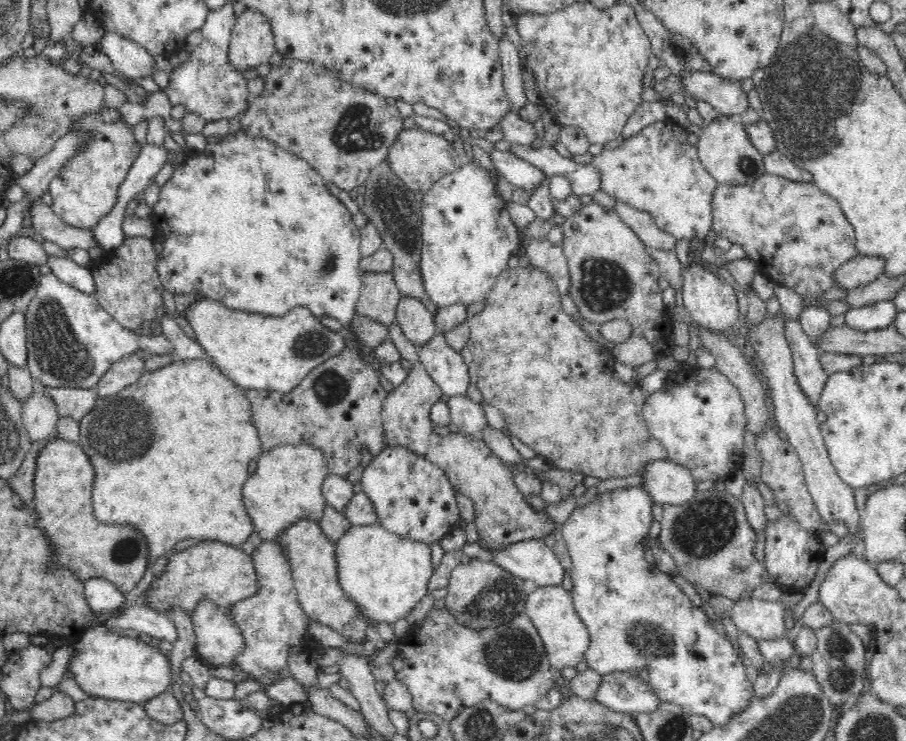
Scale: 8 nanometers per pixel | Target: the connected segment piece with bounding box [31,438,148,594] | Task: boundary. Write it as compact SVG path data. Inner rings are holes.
M57 438L42 447L36 456L31 492L33 504L38 506L38 524L56 546L56 566L66 564L72 568L82 584L88 578L102 578L116 585L123 594L136 588L148 568L142 536L130 532L130 528L114 528L119 525L98 522L91 514L91 463L78 444Z

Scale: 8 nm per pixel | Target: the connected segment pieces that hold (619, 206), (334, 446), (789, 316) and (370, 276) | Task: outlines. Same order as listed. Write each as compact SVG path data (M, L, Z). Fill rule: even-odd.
M617 199L616 202L615 214L618 214L622 222L626 223L626 226L630 227L630 230L634 231L634 234L638 235L638 238L650 250L675 250L676 238L662 231L654 219L650 218L650 215Z
M346 348L342 353L310 370L290 393L244 390L244 399L250 403L251 426L254 426L255 432L260 436L259 442L264 450L282 444L311 445L322 450L327 471L341 477L346 477L358 467L364 454L378 454L388 445L382 424L382 405L386 396L386 390L380 384L376 370L352 348Z
M775 283L773 290L775 298L778 299L779 308L770 318L762 320L762 324L748 326L749 343L754 346L757 354L762 358L765 376L769 377L769 388L773 390L776 423L782 435L795 448L802 462L803 475L814 504L822 516L834 516L835 520L842 521L846 525L847 534L851 535L860 530L862 516L861 511L856 509L856 490L838 476L833 462L830 461L825 440L821 435L818 419L816 419L818 408L808 403L808 399L804 397L803 392L796 385L796 379L791 374L793 355L789 341L786 339L787 325L790 322L799 322L804 308L821 306L815 305L818 304L817 300L807 295L802 296L786 285Z
M391 272L361 273L358 300L354 310L357 315L368 317L386 327L395 321L395 309L398 306L400 292Z

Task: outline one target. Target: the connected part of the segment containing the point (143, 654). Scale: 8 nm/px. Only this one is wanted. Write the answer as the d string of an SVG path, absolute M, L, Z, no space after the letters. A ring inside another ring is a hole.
M96 625L88 628L71 644L74 648L73 658L66 672L70 671L78 685L88 696L102 697L110 700L130 701L143 704L159 693L182 689L179 679L173 678L172 666L163 647L143 637L110 633L105 626Z

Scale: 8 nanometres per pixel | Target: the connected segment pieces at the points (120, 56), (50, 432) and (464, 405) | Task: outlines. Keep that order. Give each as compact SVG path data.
M104 29L104 36L97 45L111 59L116 70L123 78L146 78L154 72L154 55L146 54L146 50L132 40L126 40L121 33Z
M32 392L21 402L21 419L33 441L43 441L56 434L58 407L45 392Z
M457 395L448 400L451 420L457 425L460 432L473 437L480 437L486 428L486 414L482 405L474 403L468 396Z

